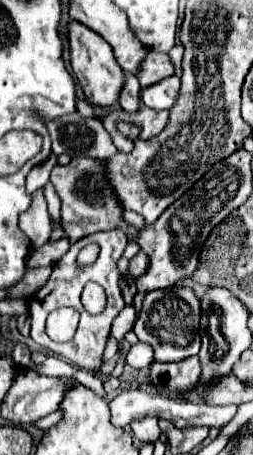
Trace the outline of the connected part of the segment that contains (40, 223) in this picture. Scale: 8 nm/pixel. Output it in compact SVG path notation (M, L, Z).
M36 190L32 194L32 204L26 212L20 214L18 226L20 226L22 234L32 242L34 248L44 246L50 240L50 234L54 230L54 222L48 214L48 206L46 206L42 190Z

